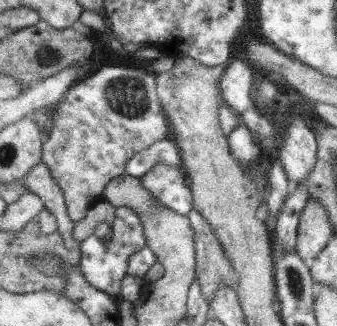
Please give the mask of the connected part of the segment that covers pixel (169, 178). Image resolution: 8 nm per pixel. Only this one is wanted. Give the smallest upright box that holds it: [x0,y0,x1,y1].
[140,162,193,216]

